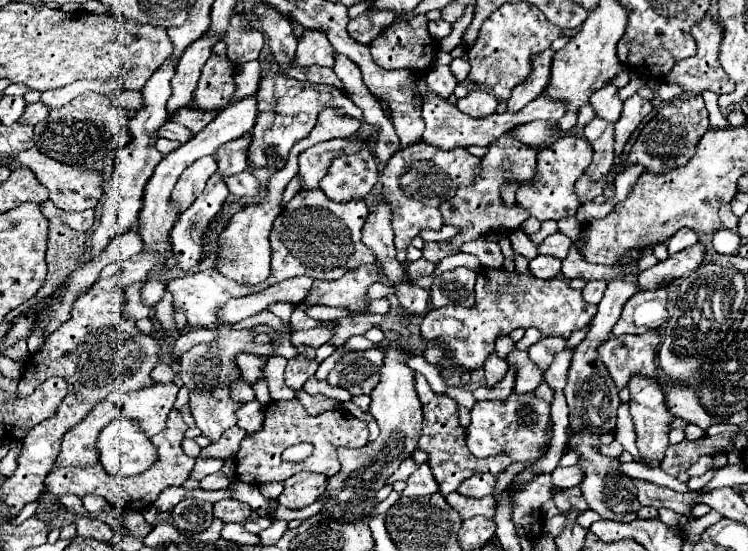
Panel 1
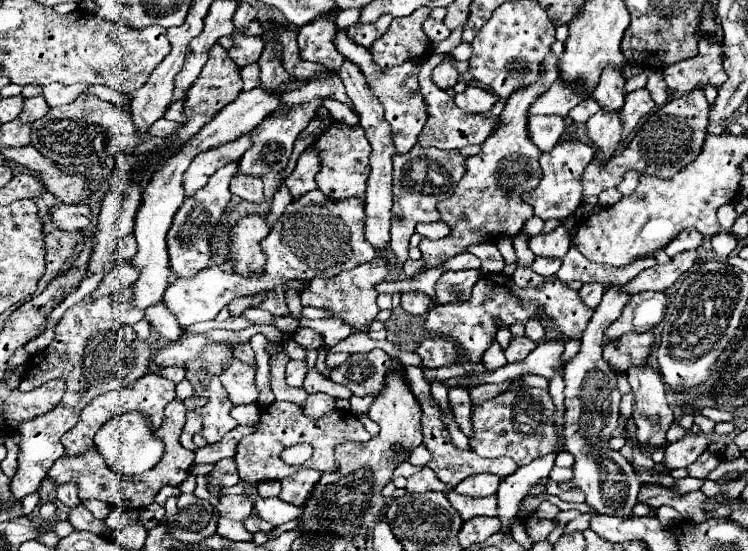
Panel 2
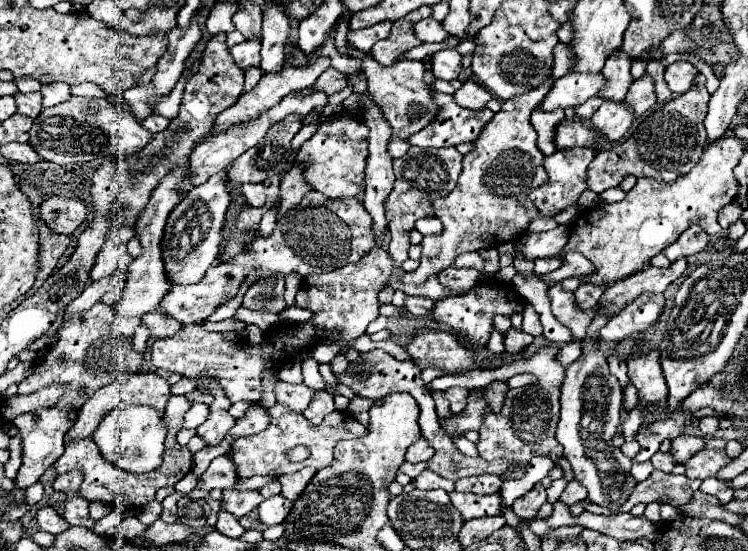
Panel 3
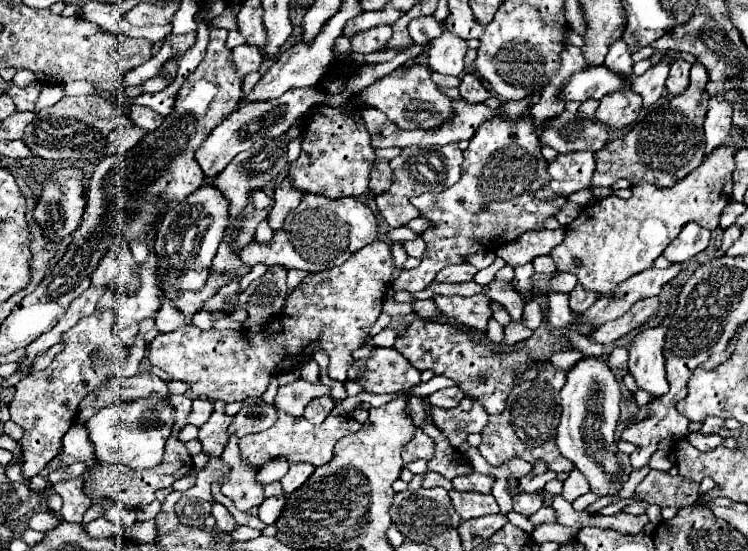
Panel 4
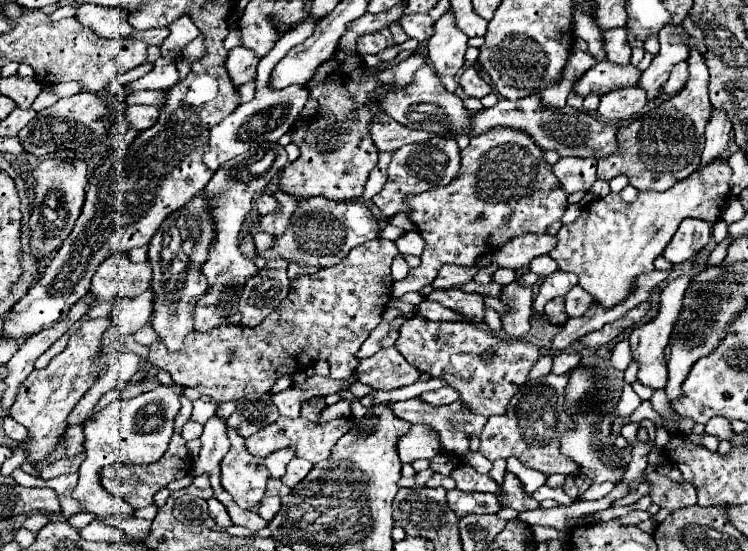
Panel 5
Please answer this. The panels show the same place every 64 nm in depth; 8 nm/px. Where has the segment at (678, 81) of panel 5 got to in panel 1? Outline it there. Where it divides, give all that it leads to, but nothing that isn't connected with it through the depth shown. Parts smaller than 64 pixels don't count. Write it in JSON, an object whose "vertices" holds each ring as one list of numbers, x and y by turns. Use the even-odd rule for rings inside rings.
{"vertices":[[704,16,702,22,692,26,692,38,698,44,698,54,676,64,672,72,666,76,666,82,676,84,684,92,690,92,690,94,702,94,704,90,712,90,716,94,732,92,732,82,726,78,726,72,720,68,720,62,718,62,718,46,722,40,722,28,716,24,716,20,712,20,710,16]]}

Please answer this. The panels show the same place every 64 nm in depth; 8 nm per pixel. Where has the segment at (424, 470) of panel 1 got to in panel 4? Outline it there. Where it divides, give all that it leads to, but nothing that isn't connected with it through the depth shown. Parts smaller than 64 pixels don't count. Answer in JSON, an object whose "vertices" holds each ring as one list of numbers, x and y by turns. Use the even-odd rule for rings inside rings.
{"vertices":[[426,472,422,486,424,486,424,488,436,488,436,486,442,486,442,488,446,488,446,490,452,490,452,488,454,488,452,482,450,482,448,478,444,478,444,476,440,476,440,474,434,474,434,472]]}

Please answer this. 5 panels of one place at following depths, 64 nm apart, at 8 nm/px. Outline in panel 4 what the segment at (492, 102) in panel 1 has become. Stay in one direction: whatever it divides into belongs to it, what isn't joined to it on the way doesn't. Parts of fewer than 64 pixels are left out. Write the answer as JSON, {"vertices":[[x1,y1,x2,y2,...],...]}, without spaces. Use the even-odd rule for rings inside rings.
{"vertices":[[472,72,464,74,464,78,462,78,458,90,460,90,462,98,468,100,468,102,472,102,472,104,476,104,476,102,484,102,486,98,492,96,492,92,490,92,490,90,488,90,488,88,486,88,486,86,472,74]]}

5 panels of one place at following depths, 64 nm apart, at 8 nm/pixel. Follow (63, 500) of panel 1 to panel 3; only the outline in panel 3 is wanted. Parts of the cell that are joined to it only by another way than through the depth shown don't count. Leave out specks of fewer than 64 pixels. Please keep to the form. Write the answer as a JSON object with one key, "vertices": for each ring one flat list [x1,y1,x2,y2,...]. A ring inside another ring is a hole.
{"vertices":[[72,470,72,472,64,472,62,476,58,474,56,476,56,480,54,480,54,490,58,490,58,492,76,492,78,490,78,486,80,486,80,482,82,482,82,472,78,470]]}

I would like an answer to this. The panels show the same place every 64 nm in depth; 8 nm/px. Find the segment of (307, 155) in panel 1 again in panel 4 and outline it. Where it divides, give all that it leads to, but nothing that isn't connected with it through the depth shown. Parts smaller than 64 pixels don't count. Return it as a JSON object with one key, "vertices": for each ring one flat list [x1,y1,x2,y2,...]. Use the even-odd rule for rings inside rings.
{"vertices":[[286,178,280,188,274,190,274,208,268,214,268,224,272,230,280,230,284,226,284,218,300,204,300,198,302,194,290,184,290,178]]}

